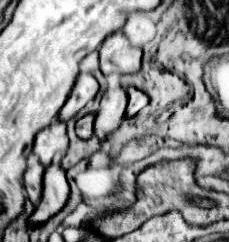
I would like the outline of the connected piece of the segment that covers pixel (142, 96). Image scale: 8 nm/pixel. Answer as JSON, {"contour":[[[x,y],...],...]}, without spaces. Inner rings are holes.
{"contour":[[[134,87],[128,89],[128,107],[126,107],[126,117],[134,117],[142,107],[148,105],[148,95],[144,91],[138,91]]]}

